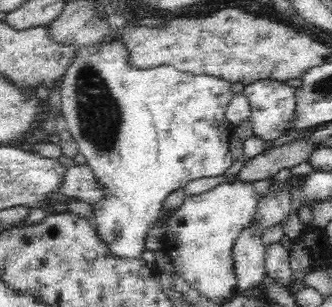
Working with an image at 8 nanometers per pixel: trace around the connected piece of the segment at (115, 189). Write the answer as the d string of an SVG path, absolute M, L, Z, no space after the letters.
M108 40L106 44L102 43L94 48L82 48L78 50L76 52L74 61L70 64L70 67L63 76L64 79L61 83L61 115L63 115L64 119L66 120L68 131L71 133L75 141L76 148L78 148L78 153L80 153L80 155L84 155L84 159L86 159L86 163L84 165L90 168L90 171L92 171L92 176L94 176L94 182L96 182L96 186L102 190L102 195L100 195L98 199L94 199L92 203L88 203L90 204L90 217L86 217L86 219L88 219L88 222L90 222L90 226L94 228L96 238L100 238L102 246L106 246L106 250L108 250L108 256L110 256L110 258L116 258L118 260L143 260L143 251L146 251L147 248L146 240L148 232L156 225L158 219L160 219L161 212L163 211L163 203L166 201L166 198L171 193L182 190L183 187L186 187L187 183L190 183L190 181L202 178L224 176L224 173L226 173L226 171L228 171L232 165L232 155L230 154L230 150L228 150L228 145L229 136L232 134L233 129L231 129L230 125L227 123L227 121L225 121L226 106L228 105L228 101L232 99L232 95L234 95L234 92L232 92L232 89L230 88L231 82L222 78L212 77L212 75L196 75L194 73L181 72L170 66L158 66L150 69L134 69L126 64L126 50L124 50L124 46L122 46L120 42L112 42L111 40Z

